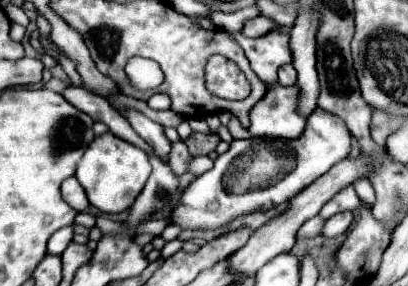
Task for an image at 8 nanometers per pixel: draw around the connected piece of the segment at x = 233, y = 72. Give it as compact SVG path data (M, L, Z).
M211 55L205 65L205 85L209 93L219 95L223 99L245 99L251 91L245 73L235 65L235 61L227 61L223 55Z

